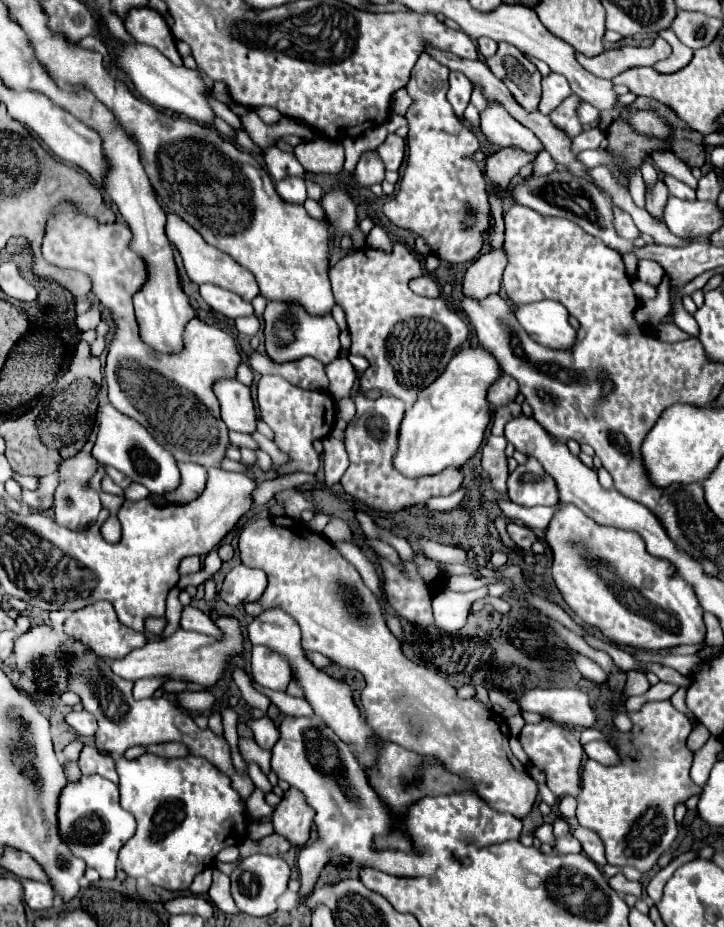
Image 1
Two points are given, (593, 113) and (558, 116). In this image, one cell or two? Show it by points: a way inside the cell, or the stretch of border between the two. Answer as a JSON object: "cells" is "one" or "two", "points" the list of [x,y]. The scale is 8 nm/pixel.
{"cells":"two","points":[[582,102],[581,106],[577,109],[577,113],[579,114],[580,120],[582,121],[584,128]]}

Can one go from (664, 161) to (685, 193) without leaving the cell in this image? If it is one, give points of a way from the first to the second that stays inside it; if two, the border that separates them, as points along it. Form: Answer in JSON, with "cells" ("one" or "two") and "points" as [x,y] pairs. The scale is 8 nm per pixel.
{"cells":"two","points":[[663,174],[675,176],[678,180],[682,180],[682,182],[688,184],[689,187],[696,189]]}

